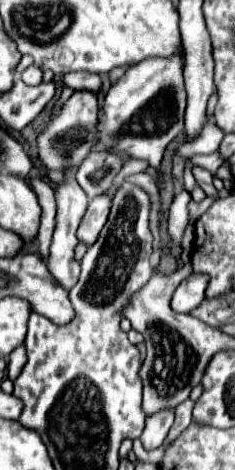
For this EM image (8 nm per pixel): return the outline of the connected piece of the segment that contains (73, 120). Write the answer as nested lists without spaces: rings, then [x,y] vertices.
[[[75,91],[67,103],[63,105],[61,113],[53,117],[45,131],[37,139],[39,147],[39,159],[45,167],[65,171],[65,169],[77,169],[81,161],[89,155],[91,145],[95,141],[95,125],[97,125],[97,113],[99,113],[99,103],[97,95],[89,91]]]

